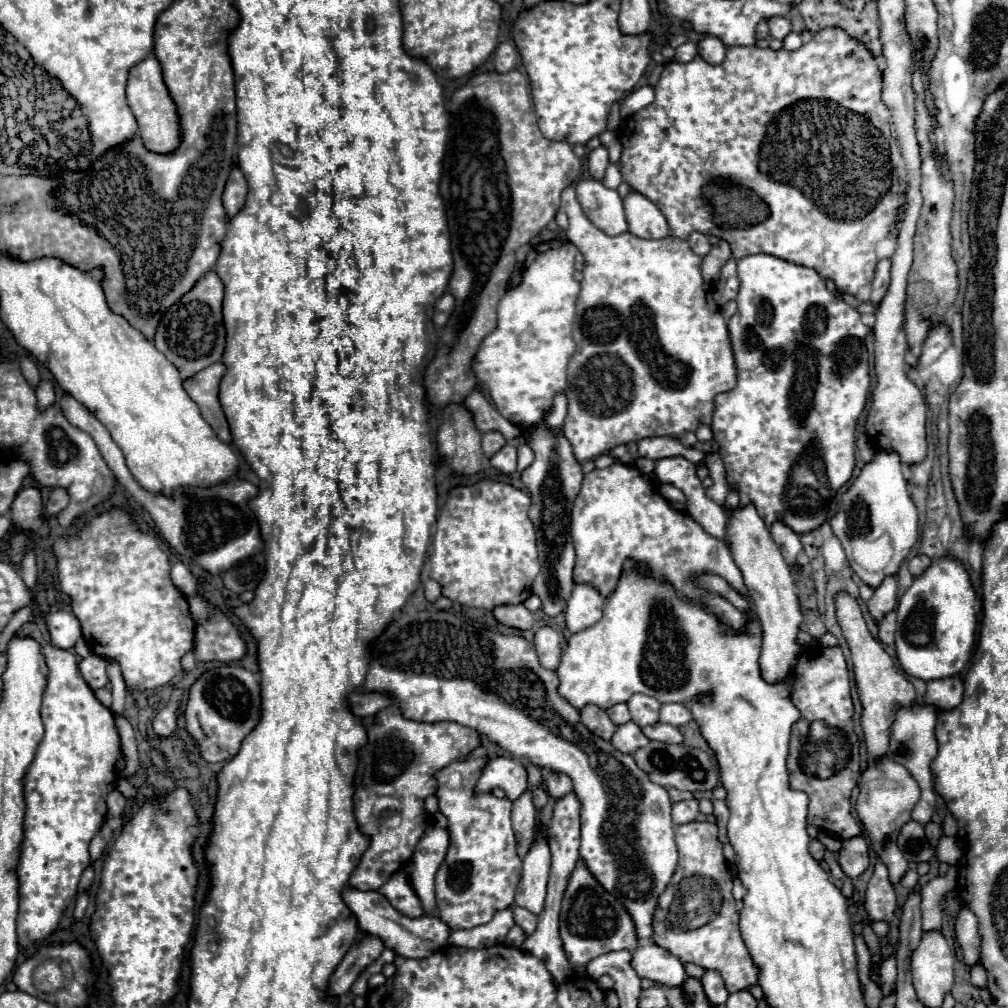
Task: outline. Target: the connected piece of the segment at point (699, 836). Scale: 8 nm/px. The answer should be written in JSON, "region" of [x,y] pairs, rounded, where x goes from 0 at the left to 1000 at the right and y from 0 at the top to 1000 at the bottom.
{"region":[[[684,815],[672,819],[670,835],[674,841],[674,859],[660,885],[654,889],[654,897],[648,911],[648,935],[664,942],[676,954],[688,954],[691,958],[697,958],[699,962],[713,964],[723,984],[741,982],[743,978],[751,976],[751,960],[747,960],[747,952],[733,925],[733,905],[729,903],[729,893],[725,889],[725,867],[717,851],[717,837],[711,833],[711,817]]]}

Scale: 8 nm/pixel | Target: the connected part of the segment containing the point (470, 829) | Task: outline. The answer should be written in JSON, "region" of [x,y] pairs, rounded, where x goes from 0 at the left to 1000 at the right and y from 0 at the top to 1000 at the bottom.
{"region":[[[481,740],[471,742],[467,748],[447,756],[443,762],[432,768],[434,774],[434,796],[436,806],[443,812],[445,825],[445,843],[432,867],[432,887],[434,887],[434,903],[436,911],[445,917],[445,921],[471,921],[483,917],[493,903],[505,901],[509,897],[513,873],[517,871],[517,851],[513,849],[513,837],[507,823],[507,794],[495,794],[487,786],[471,788],[471,778],[485,756],[485,748]]]}

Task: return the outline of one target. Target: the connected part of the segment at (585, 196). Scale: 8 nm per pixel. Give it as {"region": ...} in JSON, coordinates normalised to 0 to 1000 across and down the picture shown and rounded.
{"region":[[[578,179],[572,183],[572,198],[580,214],[602,234],[622,230],[618,198],[612,188],[606,188],[592,179]]]}

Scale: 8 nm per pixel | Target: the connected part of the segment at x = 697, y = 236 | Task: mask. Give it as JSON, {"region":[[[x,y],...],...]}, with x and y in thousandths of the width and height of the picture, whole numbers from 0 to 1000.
{"region":[[[688,230],[688,234],[684,234],[684,244],[688,250],[691,250],[691,254],[699,254],[705,248],[701,234],[695,230]]]}

